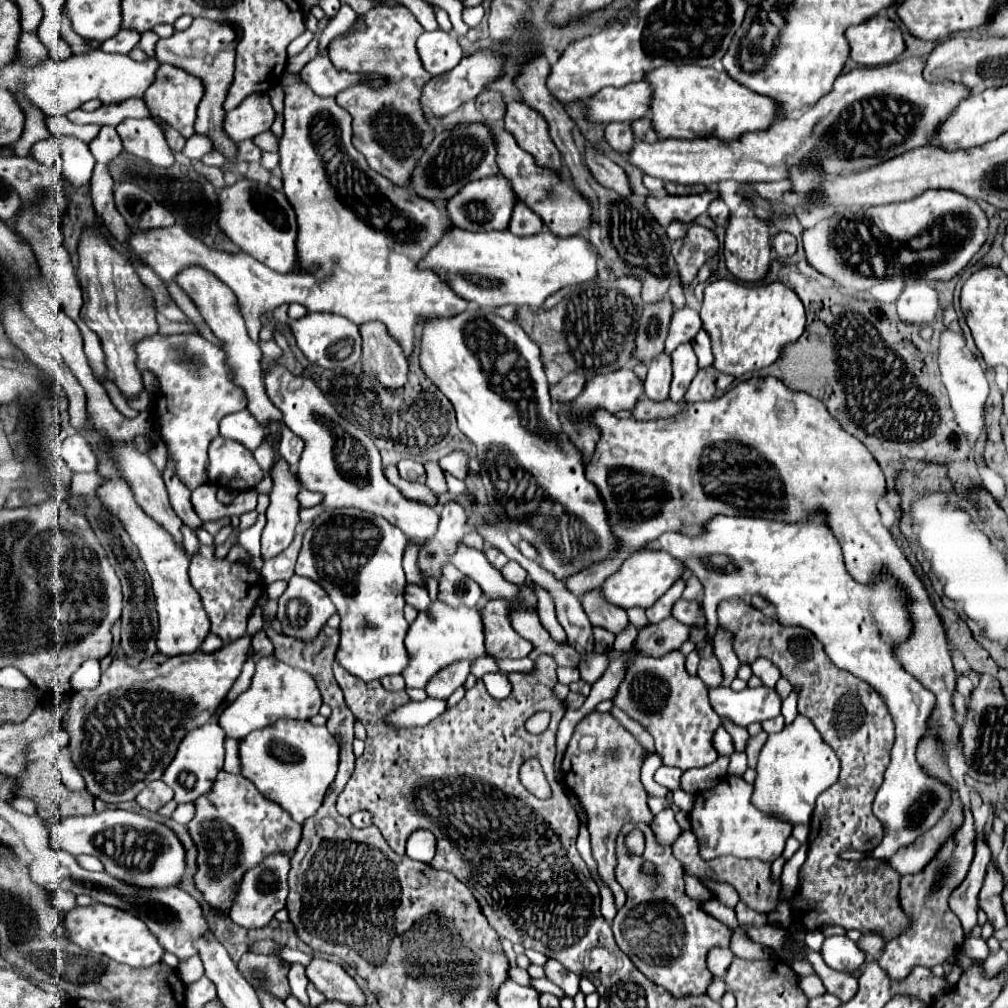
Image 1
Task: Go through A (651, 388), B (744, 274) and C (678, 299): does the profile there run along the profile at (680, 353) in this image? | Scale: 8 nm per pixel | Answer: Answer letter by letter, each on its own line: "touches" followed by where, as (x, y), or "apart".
A: touches (671, 375)
B: apart
C: apart

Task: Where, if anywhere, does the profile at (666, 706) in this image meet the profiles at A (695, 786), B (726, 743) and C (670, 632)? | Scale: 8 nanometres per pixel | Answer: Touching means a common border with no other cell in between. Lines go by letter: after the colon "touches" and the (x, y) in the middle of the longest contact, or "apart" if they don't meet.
A: touches (701, 766)
B: touches (713, 742)
C: touches (656, 657)

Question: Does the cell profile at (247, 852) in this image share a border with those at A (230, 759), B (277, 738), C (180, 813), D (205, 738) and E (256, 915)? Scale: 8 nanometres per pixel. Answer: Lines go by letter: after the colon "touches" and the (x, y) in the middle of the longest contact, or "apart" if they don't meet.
A: touches (230, 772)
B: touches (270, 799)
C: touches (194, 813)
D: touches (211, 786)
E: touches (250, 867)

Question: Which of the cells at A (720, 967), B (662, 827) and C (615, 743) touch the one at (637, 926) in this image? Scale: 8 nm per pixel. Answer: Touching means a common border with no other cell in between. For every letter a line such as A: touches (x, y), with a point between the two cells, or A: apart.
A: touches (707, 954)
B: touches (655, 838)
C: touches (616, 860)

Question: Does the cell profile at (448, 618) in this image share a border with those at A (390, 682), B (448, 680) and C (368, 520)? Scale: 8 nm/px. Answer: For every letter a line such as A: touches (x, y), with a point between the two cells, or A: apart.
A: touches (404, 680)
B: touches (447, 666)
C: touches (406, 650)

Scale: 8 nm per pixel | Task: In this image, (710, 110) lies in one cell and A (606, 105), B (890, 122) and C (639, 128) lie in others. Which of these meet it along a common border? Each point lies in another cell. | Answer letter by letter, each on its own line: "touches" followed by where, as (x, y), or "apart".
A: touches (652, 94)
B: touches (722, 139)
C: touches (653, 126)

